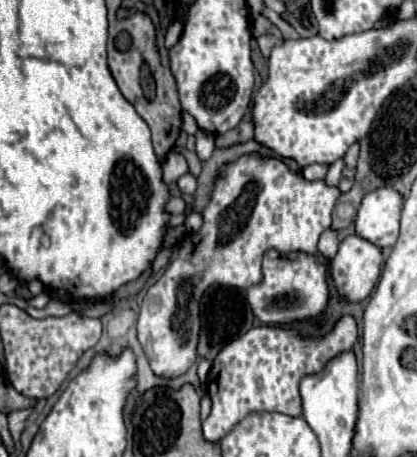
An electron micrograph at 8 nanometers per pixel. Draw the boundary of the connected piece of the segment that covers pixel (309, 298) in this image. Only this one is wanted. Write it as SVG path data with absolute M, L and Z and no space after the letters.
M272 249L264 255L262 273L264 273L264 281L248 289L246 301L250 303L254 315L264 325L292 323L300 319L320 317L324 313L328 303L326 267L316 263L316 255L308 255L308 253L282 255Z

